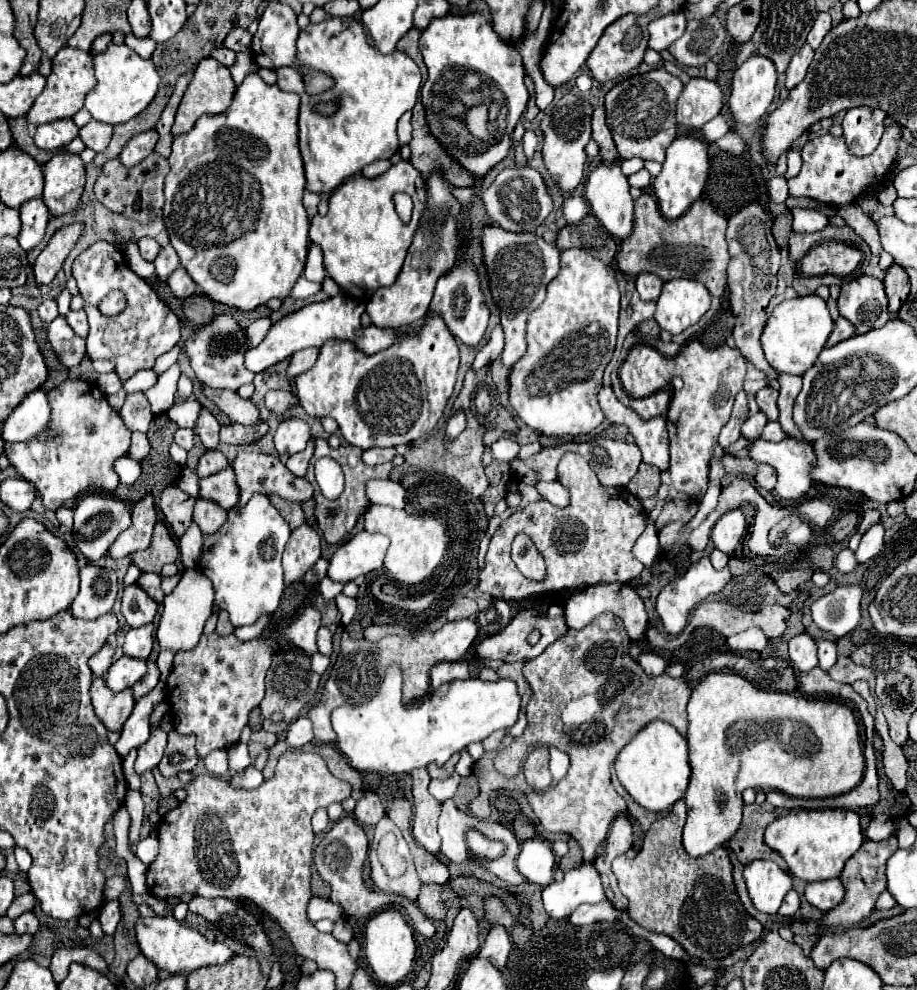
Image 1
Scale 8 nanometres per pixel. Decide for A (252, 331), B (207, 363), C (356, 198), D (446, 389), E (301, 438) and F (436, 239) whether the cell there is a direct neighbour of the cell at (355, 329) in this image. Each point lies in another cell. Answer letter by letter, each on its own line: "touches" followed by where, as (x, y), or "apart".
A: touches (261, 340)
B: touches (244, 363)
C: touches (352, 297)
D: touches (379, 350)
E: apart
F: touches (399, 326)

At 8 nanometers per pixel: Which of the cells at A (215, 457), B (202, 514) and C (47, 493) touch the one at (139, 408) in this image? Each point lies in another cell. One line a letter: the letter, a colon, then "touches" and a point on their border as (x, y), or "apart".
A: apart
B: apart
C: touches (124, 423)

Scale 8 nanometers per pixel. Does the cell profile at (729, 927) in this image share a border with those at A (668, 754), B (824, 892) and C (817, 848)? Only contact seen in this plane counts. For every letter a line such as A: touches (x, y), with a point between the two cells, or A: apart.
A: touches (674, 803)
B: apart
C: apart

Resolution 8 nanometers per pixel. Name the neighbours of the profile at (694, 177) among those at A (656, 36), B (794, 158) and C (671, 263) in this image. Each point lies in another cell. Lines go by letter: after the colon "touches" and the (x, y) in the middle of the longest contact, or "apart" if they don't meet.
A: apart
B: apart
C: touches (664, 215)

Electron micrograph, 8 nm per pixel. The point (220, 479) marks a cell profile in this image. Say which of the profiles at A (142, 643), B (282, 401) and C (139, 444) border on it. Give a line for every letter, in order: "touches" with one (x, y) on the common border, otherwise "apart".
A: apart
B: apart
C: apart

